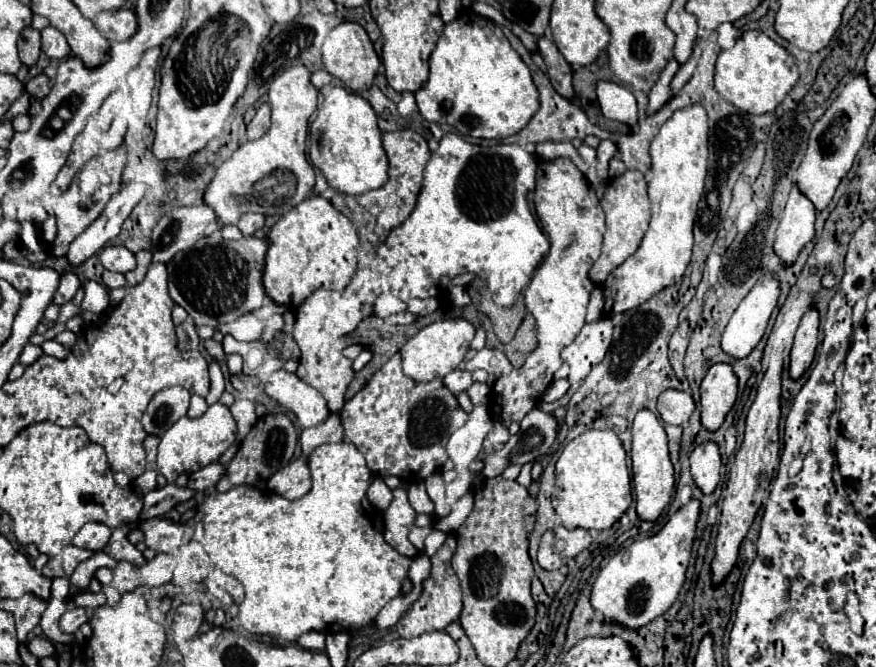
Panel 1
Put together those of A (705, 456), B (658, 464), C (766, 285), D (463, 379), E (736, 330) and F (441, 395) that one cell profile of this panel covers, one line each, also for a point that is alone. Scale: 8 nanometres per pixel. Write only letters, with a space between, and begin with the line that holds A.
A
B
C E
D
F

